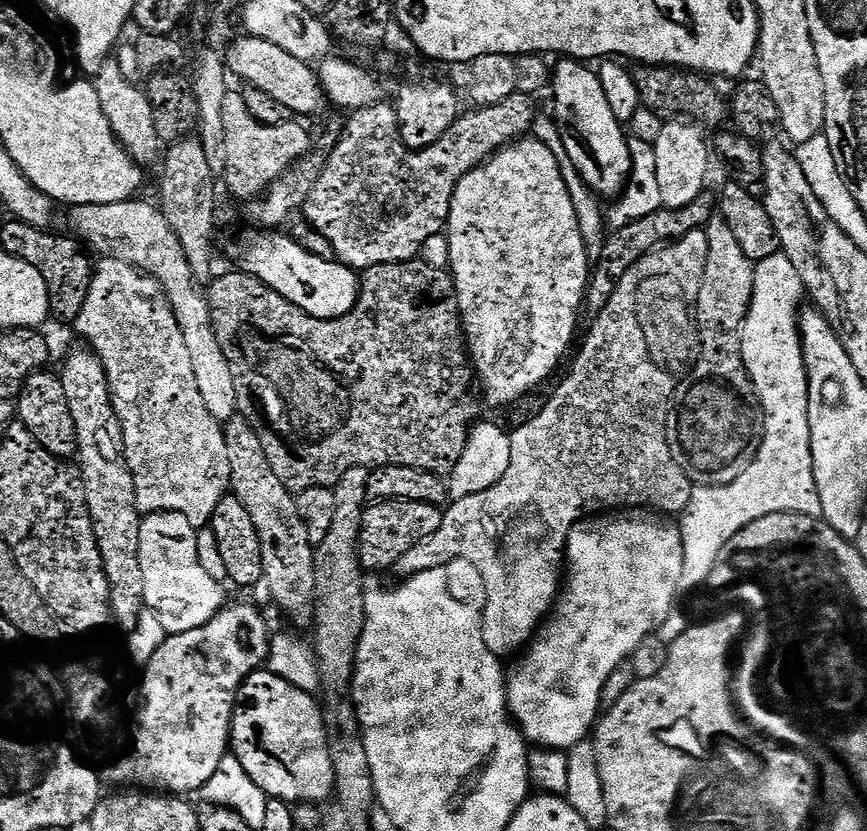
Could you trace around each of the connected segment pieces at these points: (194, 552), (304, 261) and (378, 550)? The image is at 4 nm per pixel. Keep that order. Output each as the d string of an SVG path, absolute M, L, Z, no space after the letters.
M153 512L140 522L138 558L142 562L144 603L174 636L206 626L226 604L225 585L206 574L199 562L196 533L189 520L177 512Z
M250 230L236 240L232 252L236 255L235 267L247 276L258 278L270 290L298 306L306 314L319 320L336 320L345 316L358 295L358 276L347 264L335 259L323 260L307 252L296 240L283 236L280 230Z
M386 500L383 502L372 502L365 507L362 526L360 527L360 562L369 573L380 572L383 568L395 569L398 558L410 550L418 542L430 538L438 526L442 526L443 511L439 507L428 504L426 501L402 501Z

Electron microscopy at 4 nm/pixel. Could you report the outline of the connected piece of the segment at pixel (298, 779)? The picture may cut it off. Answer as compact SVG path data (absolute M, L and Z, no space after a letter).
M257 670L240 685L236 706L232 709L230 748L249 778L271 799L319 805L327 796L333 795L336 786L334 766L330 766L328 735L324 729L321 705L313 693L302 691L273 672Z

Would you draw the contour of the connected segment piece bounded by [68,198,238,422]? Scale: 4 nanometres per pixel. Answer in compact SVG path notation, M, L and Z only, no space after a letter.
M140 199L75 205L68 216L68 224L73 232L71 235L93 253L101 252L101 257L126 262L160 283L178 318L182 338L186 338L186 350L190 350L190 362L198 382L198 394L202 394L202 402L206 402L206 410L210 410L215 420L227 421L238 412L234 374L230 374L230 362L226 362L226 354L222 354L222 346L218 346L205 293L192 280L190 264L183 253L182 244L159 207Z

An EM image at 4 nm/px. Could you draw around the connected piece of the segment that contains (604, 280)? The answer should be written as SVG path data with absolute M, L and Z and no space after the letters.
M708 190L701 192L700 196L694 198L694 202L690 202L690 206L685 208L661 207L644 218L638 218L637 221L615 229L605 239L604 247L599 249L597 256L600 257L597 260L595 257L594 271L591 273L586 299L582 305L583 311L587 315L589 312L589 317L594 318L606 306L606 302L610 302L622 274L626 274L630 266L639 264L640 259L664 247L665 244L678 241L691 232L699 232L711 223L718 212L718 200L715 195L711 196L710 192Z

